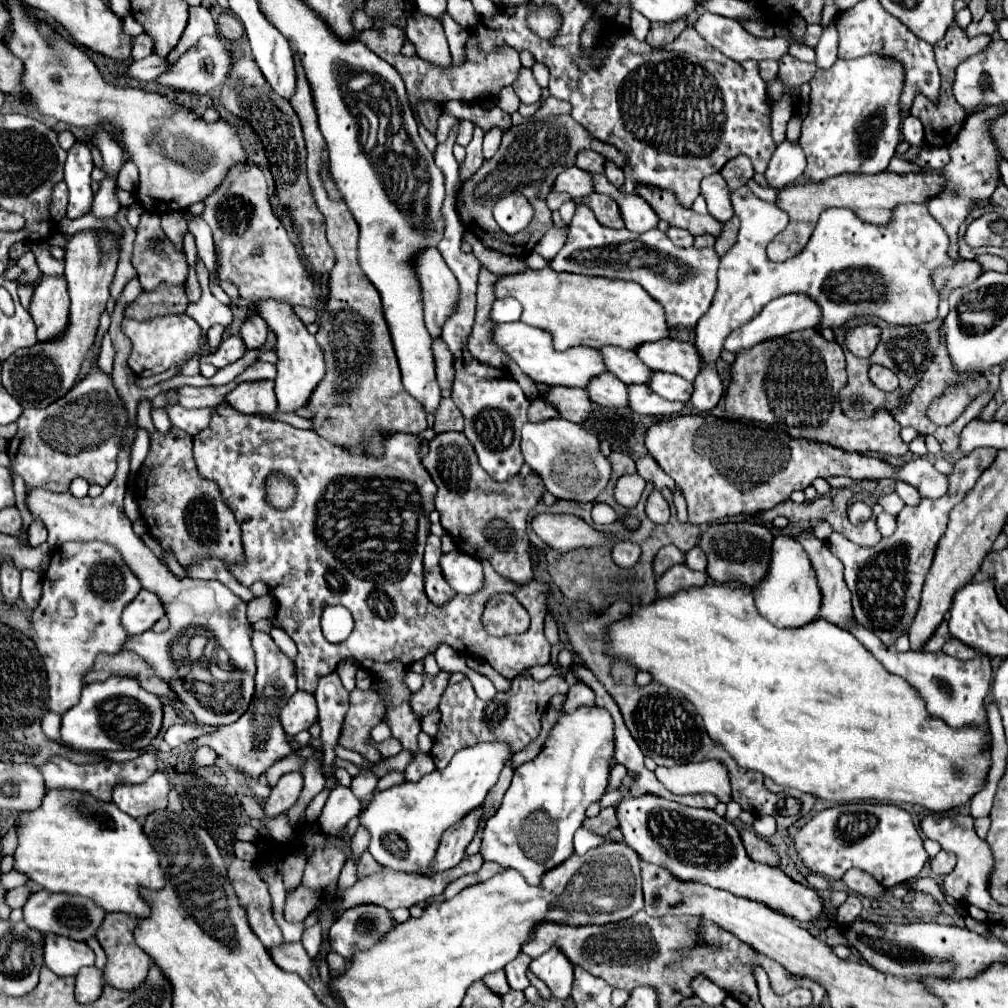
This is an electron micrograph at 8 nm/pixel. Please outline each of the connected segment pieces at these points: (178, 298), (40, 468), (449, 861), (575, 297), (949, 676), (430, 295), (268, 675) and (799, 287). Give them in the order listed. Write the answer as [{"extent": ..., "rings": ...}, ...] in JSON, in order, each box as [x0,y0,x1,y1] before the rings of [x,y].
[{"extent":[125,288,187,320],"rings":[[[159,288],[153,292],[147,292],[143,298],[135,300],[127,306],[125,316],[135,320],[149,320],[155,316],[165,314],[181,314],[187,308],[187,296],[183,288]]]},{"extent":[9,366,127,492],"rings":[[[93,366],[89,376],[83,382],[79,382],[73,390],[69,390],[63,398],[49,404],[47,408],[27,408],[21,414],[17,424],[23,432],[19,432],[9,442],[9,458],[13,470],[23,476],[27,490],[41,486],[51,492],[67,492],[69,482],[77,476],[85,478],[89,484],[99,484],[101,488],[105,488],[117,470],[117,452],[121,448],[125,420],[127,420],[127,412],[117,396],[111,378],[103,374],[97,366]]]},{"extent":[431,808,483,872],"rings":[[[475,808],[473,812],[469,812],[469,816],[465,816],[465,820],[459,820],[457,824],[453,824],[453,828],[447,828],[443,832],[437,856],[433,860],[433,868],[431,868],[433,872],[449,870],[463,860],[465,848],[473,840],[481,816],[483,816],[481,808]]]},{"extent":[495,268,671,352],"rings":[[[543,268],[503,276],[495,284],[495,294],[497,298],[517,298],[523,306],[521,322],[551,332],[553,344],[561,352],[573,346],[619,346],[635,350],[645,342],[657,342],[671,336],[665,324],[665,310],[637,282],[589,278]]]},{"extent":[849,620,991,728],"rings":[[[857,620],[851,624],[849,632],[891,672],[901,678],[905,678],[927,702],[927,710],[945,720],[951,728],[961,728],[969,724],[981,724],[987,720],[987,712],[983,708],[983,700],[989,692],[991,684],[991,664],[989,658],[979,656],[973,660],[957,660],[947,654],[927,654],[927,652],[897,652],[895,646],[885,646],[873,632],[869,632],[865,626],[861,626]]]},{"extent":[415,248,457,340],"rings":[[[437,248],[423,250],[415,260],[415,272],[423,290],[425,324],[433,340],[441,336],[441,324],[457,306],[457,278],[437,252]]]},{"extent":[191,630,297,778],"rings":[[[253,630],[251,634],[253,652],[257,658],[257,676],[255,676],[255,694],[251,700],[251,706],[247,712],[233,724],[221,726],[217,734],[197,738],[191,744],[191,750],[197,750],[199,746],[211,746],[219,756],[223,756],[229,764],[243,770],[247,778],[261,778],[265,770],[277,762],[279,758],[291,754],[291,746],[285,740],[285,732],[279,724],[279,712],[287,704],[289,696],[297,692],[295,686],[295,664],[289,660],[273,642],[273,638],[265,632]]]},{"extent":[691,186,953,412],"rings":[[[741,186],[741,188],[733,190],[731,202],[733,202],[735,214],[741,220],[739,238],[737,238],[737,244],[721,258],[719,286],[717,286],[713,304],[707,310],[707,314],[701,316],[701,320],[697,322],[697,328],[695,328],[695,332],[697,332],[695,334],[695,346],[697,346],[703,362],[705,362],[705,368],[701,370],[697,380],[693,382],[695,392],[691,396],[691,406],[697,408],[699,412],[711,412],[723,396],[723,384],[717,376],[715,364],[717,364],[717,358],[719,358],[719,352],[723,348],[725,338],[735,328],[753,320],[763,310],[763,306],[777,296],[791,294],[791,292],[809,294],[821,306],[823,318],[821,318],[819,324],[825,326],[825,328],[839,328],[849,318],[865,316],[865,314],[883,318],[885,322],[895,324],[895,326],[905,326],[905,324],[917,326],[917,324],[923,324],[923,322],[937,320],[939,294],[931,284],[931,272],[939,266],[951,266],[953,260],[947,256],[949,238],[943,232],[943,228],[937,224],[937,220],[933,220],[933,216],[929,214],[925,204],[901,204],[899,208],[895,208],[893,220],[887,226],[863,222],[861,218],[857,218],[857,214],[853,210],[829,208],[821,214],[805,250],[799,252],[795,258],[791,258],[787,262],[775,264],[767,258],[765,250],[767,250],[767,244],[779,232],[784,231],[787,222],[789,222],[789,216],[777,204],[769,204],[765,200],[759,200],[747,186]]]}]

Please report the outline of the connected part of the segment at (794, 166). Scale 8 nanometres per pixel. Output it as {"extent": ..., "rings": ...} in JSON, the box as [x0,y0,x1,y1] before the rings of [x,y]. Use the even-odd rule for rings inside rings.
{"extent":[765,142,805,190],"rings":[[[783,142],[781,146],[777,146],[769,168],[765,170],[765,180],[771,188],[781,190],[789,184],[793,184],[805,170],[805,154],[801,150],[799,144],[791,144],[791,142]]]}

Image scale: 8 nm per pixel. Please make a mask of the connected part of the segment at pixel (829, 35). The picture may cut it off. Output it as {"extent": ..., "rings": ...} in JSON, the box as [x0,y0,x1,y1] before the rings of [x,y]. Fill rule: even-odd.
{"extent":[817,20,837,68],"rings":[[[835,20],[823,28],[823,36],[821,36],[817,48],[817,66],[819,68],[829,68],[831,64],[837,60],[837,30],[835,30]]]}

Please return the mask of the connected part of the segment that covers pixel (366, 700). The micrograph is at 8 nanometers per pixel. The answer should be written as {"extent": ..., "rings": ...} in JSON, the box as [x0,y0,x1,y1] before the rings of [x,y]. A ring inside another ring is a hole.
{"extent":[339,690,385,762],"rings":[[[353,690],[351,692],[351,706],[343,722],[339,744],[347,750],[359,752],[369,762],[379,762],[381,754],[367,744],[369,732],[383,720],[385,704],[375,690]]]}

